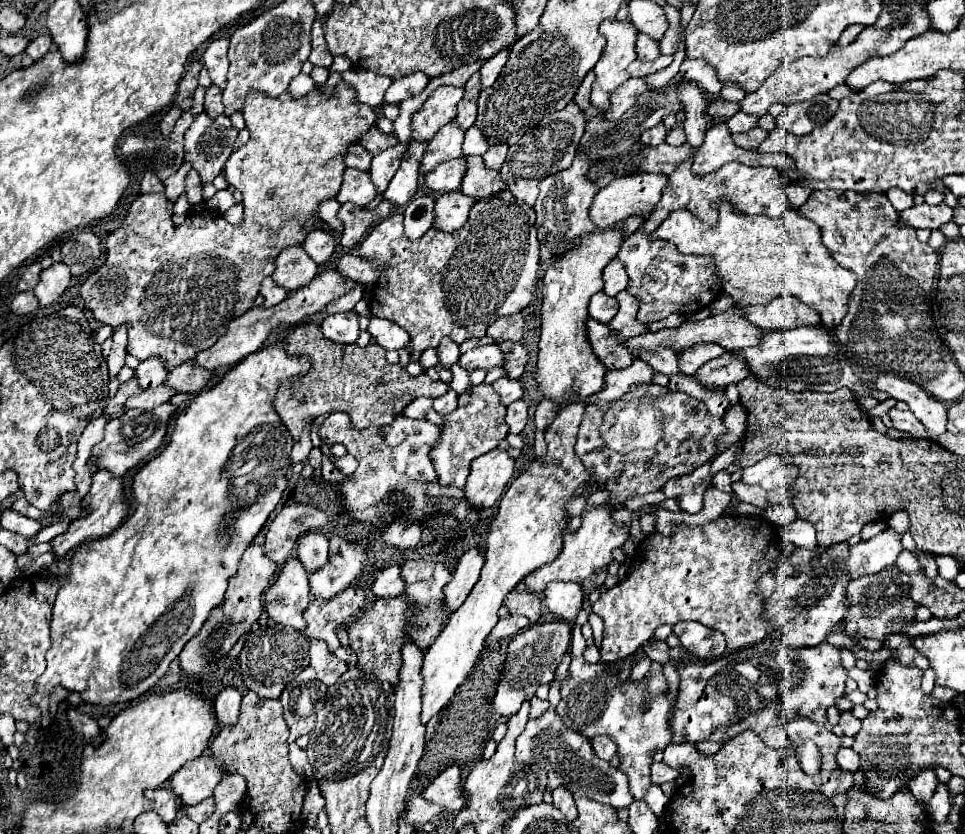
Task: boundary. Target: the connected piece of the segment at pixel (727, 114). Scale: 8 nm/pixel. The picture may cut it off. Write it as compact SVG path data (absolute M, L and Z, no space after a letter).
M718 98L716 104L710 102L708 108L706 108L708 114L712 114L712 116L722 116L722 118L732 118L738 110L740 110L740 108L738 108L736 102L726 102L726 100L722 100L722 98Z

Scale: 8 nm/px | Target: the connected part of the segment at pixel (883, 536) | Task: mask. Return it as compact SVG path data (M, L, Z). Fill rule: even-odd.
M888 528L888 532L880 532L868 542L860 542L856 546L850 546L846 566L850 580L862 578L864 574L874 574L878 570L884 570L894 564L898 554L902 552L900 534Z

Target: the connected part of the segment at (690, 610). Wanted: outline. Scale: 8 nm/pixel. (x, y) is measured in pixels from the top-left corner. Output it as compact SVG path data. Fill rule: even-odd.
M720 516L718 520L712 520L712 522L702 524L702 526L674 524L672 528L674 528L674 534L670 534L670 536L662 536L662 534L658 534L658 532L652 532L650 536L646 536L646 538L638 544L638 548L636 548L636 552L634 552L634 556L632 556L628 576L626 576L622 582L618 582L612 590L602 592L600 600L592 606L592 610L594 610L594 612L602 618L602 622L604 622L604 640L602 640L602 646L600 646L600 658L602 658L604 662L610 662L610 664L612 664L612 662L618 662L618 660L628 658L628 656L634 654L644 642L648 642L648 640L652 638L652 634L654 634L654 630L656 630L658 626L662 626L662 624L674 626L674 624L684 622L684 620L698 620L698 622L702 622L704 626L722 632L724 638L726 638L726 642L728 642L728 650L732 650L732 652L734 652L734 650L742 650L742 648L746 648L746 646L752 646L752 644L760 642L764 636L768 636L768 634L772 632L770 622L766 622L766 620L762 620L762 618L758 616L758 614L762 612L764 600L760 600L760 598L754 594L754 590L756 590L756 580L758 580L764 572L772 570L778 560L782 560L780 538L778 538L776 526L774 526L774 534L772 534L772 526L770 526L764 518L758 518L758 532L756 532L756 520L754 520L754 518L748 518L748 516Z

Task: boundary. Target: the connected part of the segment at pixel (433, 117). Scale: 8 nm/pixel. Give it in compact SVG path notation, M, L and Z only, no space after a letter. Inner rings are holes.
M440 86L430 94L424 102L422 110L418 110L412 118L412 138L416 140L432 140L432 136L450 120L456 118L456 104L464 98L464 88L456 86Z

